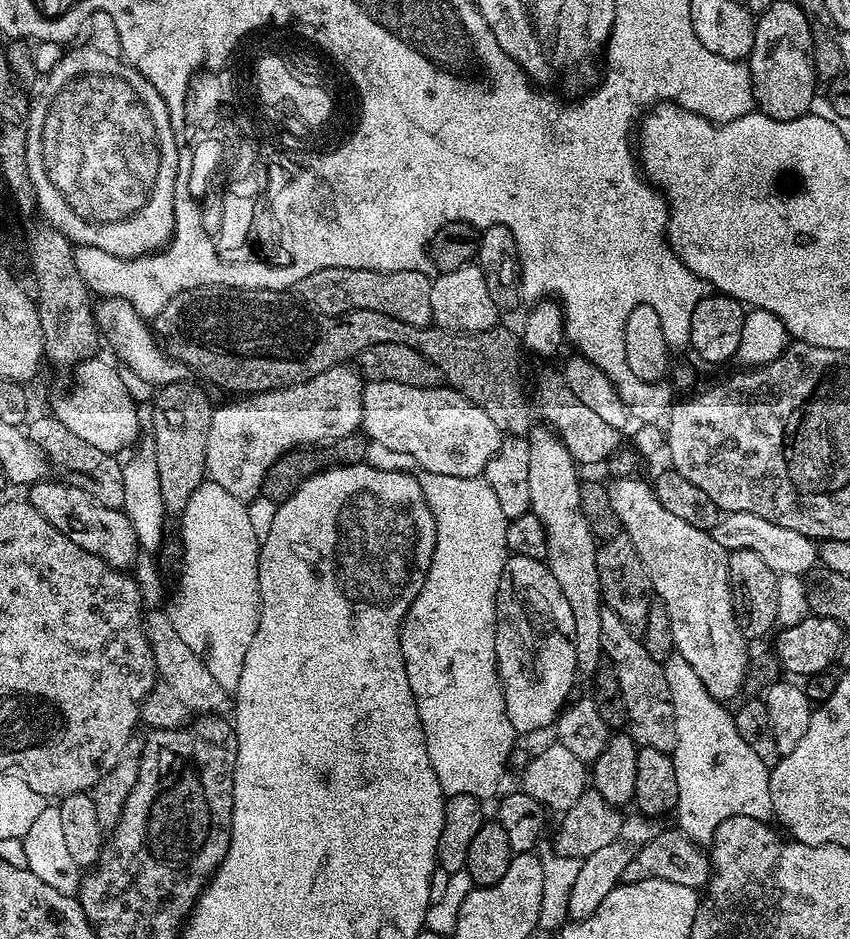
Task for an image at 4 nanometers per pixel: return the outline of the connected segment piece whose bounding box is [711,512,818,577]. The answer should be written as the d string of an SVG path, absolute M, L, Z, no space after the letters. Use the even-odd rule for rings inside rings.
M729 512L711 531L718 546L729 552L738 550L754 550L765 560L766 566L777 574L786 576L807 577L818 564L818 544L806 534L798 534L798 530L786 530L786 526L777 526L774 522L766 522L766 518L758 518L758 514L742 514Z

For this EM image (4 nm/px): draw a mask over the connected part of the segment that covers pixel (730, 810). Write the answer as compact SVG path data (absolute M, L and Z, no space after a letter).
M678 654L663 661L669 698L673 702L676 745L671 750L674 774L678 774L678 802L674 817L679 831L701 846L712 843L712 835L726 818L745 816L767 821L773 815L770 802L769 765L752 756L752 772L728 772L743 756L746 749L742 734L736 729L736 717L727 712L721 701L715 700L702 684L694 666Z

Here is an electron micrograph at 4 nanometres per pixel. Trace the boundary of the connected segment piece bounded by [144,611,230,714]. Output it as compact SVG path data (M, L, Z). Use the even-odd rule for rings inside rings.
M149 611L144 617L144 633L148 636L150 642L150 650L154 654L154 662L156 663L156 675L166 686L171 686L175 691L176 697L182 701L182 706L186 706L189 713L192 714L224 714L227 708L230 708L230 692L229 689L223 688L218 682L218 678L214 678L214 674L210 674L210 670L206 666L203 655L194 650L190 650L190 646L186 646L186 642L182 642L182 637L178 635L178 630L174 626L171 615L167 611L152 612Z

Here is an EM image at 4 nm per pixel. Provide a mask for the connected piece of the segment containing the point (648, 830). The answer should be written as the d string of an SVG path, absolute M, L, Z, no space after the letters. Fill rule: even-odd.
M643 814L635 815L624 816L622 830L618 830L618 838L614 838L614 842L609 842L607 846L594 850L594 854L583 857L579 863L581 864L580 870L568 888L568 912L572 915L569 917L573 921L590 918L590 914L594 914L594 910L598 910L598 906L606 902L606 894L610 894L610 890L614 890L621 883L622 870L630 866L634 854L638 854L638 850L642 850L646 842L650 842L662 831L661 825L656 825L659 823L655 819Z

